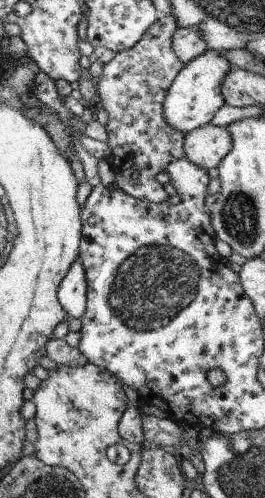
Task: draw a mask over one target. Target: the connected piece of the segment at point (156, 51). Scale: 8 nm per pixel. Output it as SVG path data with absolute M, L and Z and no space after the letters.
M174 16L162 17L146 30L144 36L132 48L115 53L114 58L103 65L100 81L97 84L98 96L95 96L95 100L100 102L100 107L108 112L105 127L110 154L107 162L114 172L115 185L136 200L146 200L154 204L168 205L170 198L164 186L156 180L156 175L164 172L168 164L184 159L186 154L184 152L185 135L168 126L164 118L166 92L184 66L172 48L172 37L176 30L178 30L178 24Z

